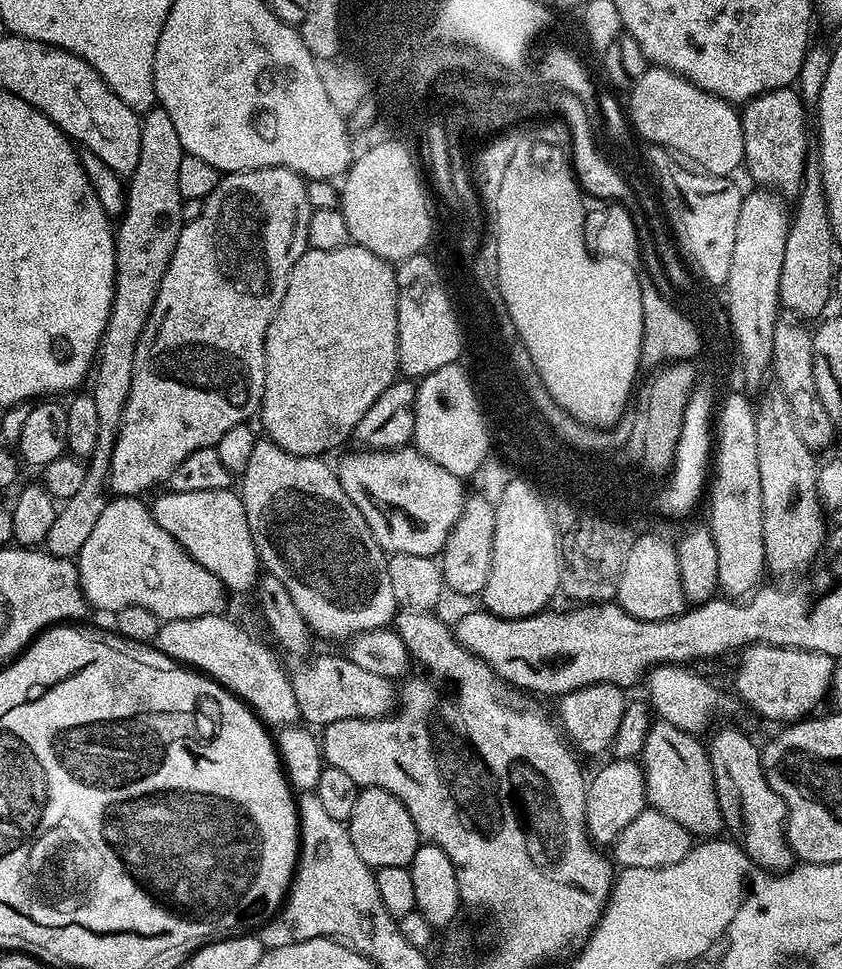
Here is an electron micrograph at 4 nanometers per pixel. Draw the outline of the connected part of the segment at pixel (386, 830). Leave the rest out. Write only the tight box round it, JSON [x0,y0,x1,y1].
[348,788,422,870]

